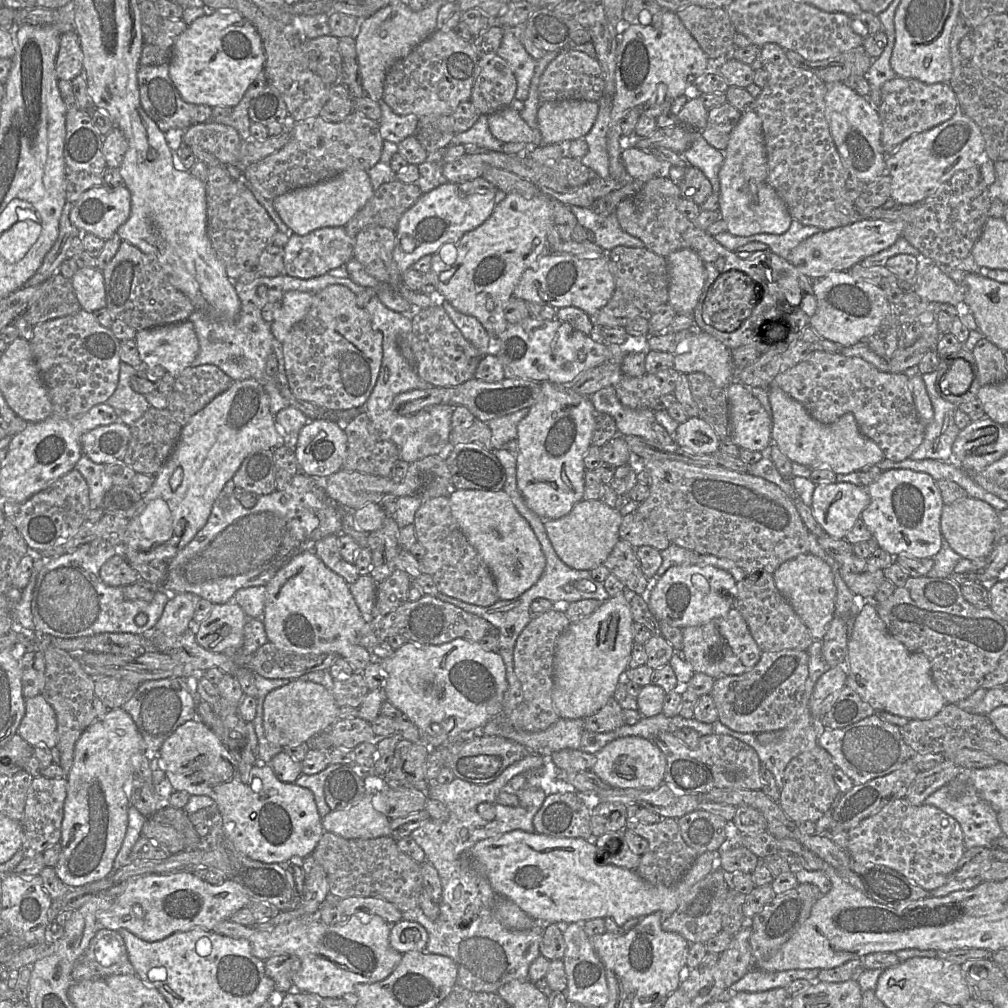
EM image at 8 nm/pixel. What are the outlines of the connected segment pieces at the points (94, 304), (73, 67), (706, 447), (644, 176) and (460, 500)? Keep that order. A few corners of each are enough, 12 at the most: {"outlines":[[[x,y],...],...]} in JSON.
{"outlines":[[[78,268],[71,281],[82,309],[106,307],[101,270]],[[75,30],[61,34],[55,70],[73,80],[83,70]],[[700,417],[680,423],[673,439],[698,454],[720,446],[714,429]],[[638,148],[622,152],[628,174],[644,183],[671,164]],[[455,490],[451,514],[501,600],[541,577],[530,524],[501,491]]]}

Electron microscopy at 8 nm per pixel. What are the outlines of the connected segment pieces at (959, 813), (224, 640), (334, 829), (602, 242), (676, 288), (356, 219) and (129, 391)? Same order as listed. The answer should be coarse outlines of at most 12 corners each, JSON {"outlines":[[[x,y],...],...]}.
{"outlines":[[[946,784],[924,803],[959,823],[966,850],[1004,835],[997,812],[973,784],[961,797]],[[234,601],[215,604],[196,642],[224,653],[243,645],[248,617]],[[366,793],[330,811],[324,831],[346,839],[390,836],[390,819]],[[570,206],[578,224],[605,252],[617,246],[645,247],[621,228],[615,211],[601,216]],[[691,249],[666,259],[668,303],[692,315],[706,280]],[[383,183],[344,226],[376,225],[396,231],[422,196],[416,183]],[[121,362],[116,390],[106,401],[129,427],[150,408],[131,387],[137,369]]]}

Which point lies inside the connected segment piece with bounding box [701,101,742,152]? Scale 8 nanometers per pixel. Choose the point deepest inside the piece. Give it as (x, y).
(721, 120)

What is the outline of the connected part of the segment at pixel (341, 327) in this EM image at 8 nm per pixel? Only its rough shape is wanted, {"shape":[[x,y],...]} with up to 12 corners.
{"shape":[[330,285],[281,344],[293,395],[362,409],[383,336]]}

